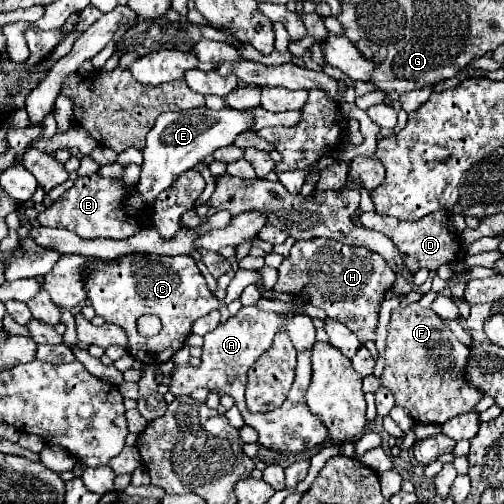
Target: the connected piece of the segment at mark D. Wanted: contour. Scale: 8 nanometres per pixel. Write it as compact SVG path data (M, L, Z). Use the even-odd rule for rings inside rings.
M364 212L360 214L360 222L366 228L378 230L386 236L390 236L394 240L394 244L398 244L400 252L404 254L404 264L408 270L418 272L420 268L428 268L428 270L436 270L442 264L452 264L458 258L460 252L460 240L454 232L450 232L444 222L446 222L448 214L446 212L434 212L434 216L424 216L418 222L404 222L398 218L390 218L390 216L380 216L376 212Z

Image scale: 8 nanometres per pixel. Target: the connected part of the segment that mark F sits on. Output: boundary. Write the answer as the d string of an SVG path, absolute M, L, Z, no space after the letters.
M418 302L392 312L384 358L386 366L380 376L382 386L388 388L396 404L406 408L420 424L444 424L458 414L470 412L482 398L482 392L468 388L462 380L468 348L456 340L442 318L422 308Z

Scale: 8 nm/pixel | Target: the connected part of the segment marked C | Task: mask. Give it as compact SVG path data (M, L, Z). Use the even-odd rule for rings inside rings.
M126 254L116 260L102 260L102 258L90 258L88 262L88 274L84 276L84 288L88 294L88 300L92 302L92 308L98 316L102 316L108 324L118 324L128 332L130 340L130 354L134 360L146 362L146 364L162 364L170 360L176 350L182 348L186 342L192 324L200 318L210 314L212 310L220 310L226 302L218 302L218 298L208 290L204 276L200 274L196 262L190 256L156 256L156 254ZM142 314L156 314L162 320L162 332L154 338L140 338L136 332L136 320Z

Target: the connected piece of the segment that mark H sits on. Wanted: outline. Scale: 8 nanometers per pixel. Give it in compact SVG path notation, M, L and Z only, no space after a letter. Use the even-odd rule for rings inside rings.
M312 238L298 240L290 256L278 268L278 280L274 290L288 294L308 294L310 304L322 308L330 318L336 318L348 326L360 342L374 340L374 328L378 322L376 308L384 300L384 292L392 288L396 274L390 270L382 256L366 250L342 244L330 238ZM336 258L336 264L330 266L328 260Z

